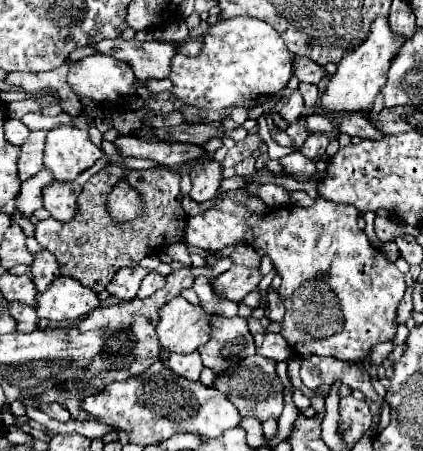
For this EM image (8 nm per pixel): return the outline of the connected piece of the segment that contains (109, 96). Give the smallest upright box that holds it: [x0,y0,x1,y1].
[68,53,136,103]

